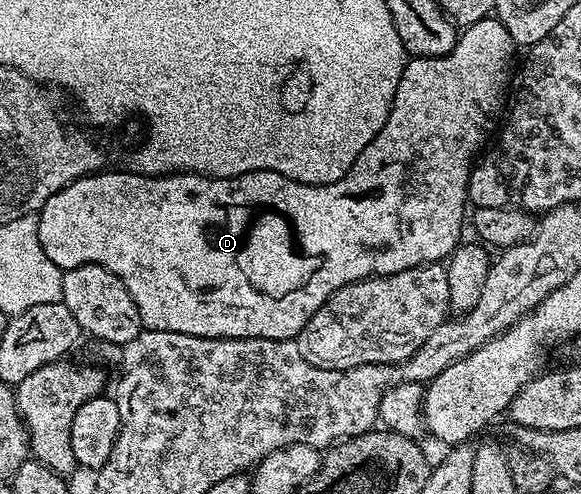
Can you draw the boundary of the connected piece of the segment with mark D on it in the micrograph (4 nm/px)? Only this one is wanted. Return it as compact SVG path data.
M488 16L466 27L456 37L455 47L445 56L411 58L401 72L401 84L397 84L397 96L393 96L393 104L385 120L385 128L381 128L381 132L377 132L375 139L363 149L361 156L357 156L349 172L345 172L345 176L333 184L302 186L299 182L268 170L249 172L236 178L210 178L208 174L186 172L152 176L128 172L126 169L125 171L108 169L106 172L96 172L86 174L83 178L76 178L74 182L70 182L65 188L49 196L49 200L45 200L45 204L37 211L41 248L45 256L49 256L49 260L53 260L53 264L57 264L57 268L61 271L69 271L79 265L101 265L108 272L115 273L121 283L125 284L125 288L133 298L133 303L137 304L142 325L148 330L181 332L202 338L264 338L282 342L298 339L299 333L303 331L305 324L309 324L317 308L321 308L321 304L325 304L328 296L340 290L342 286L366 278L380 278L393 272L405 272L405 268L415 268L421 264L443 262L454 252L464 237L465 215L469 210L467 178L471 174L473 165L471 154L478 155L479 146L488 145L500 121L501 111L504 109L503 97L507 94L507 85L510 82L512 85L513 82L511 61L514 60L515 53L517 53L515 41L513 36L509 36L505 24L501 24L494 16Z

